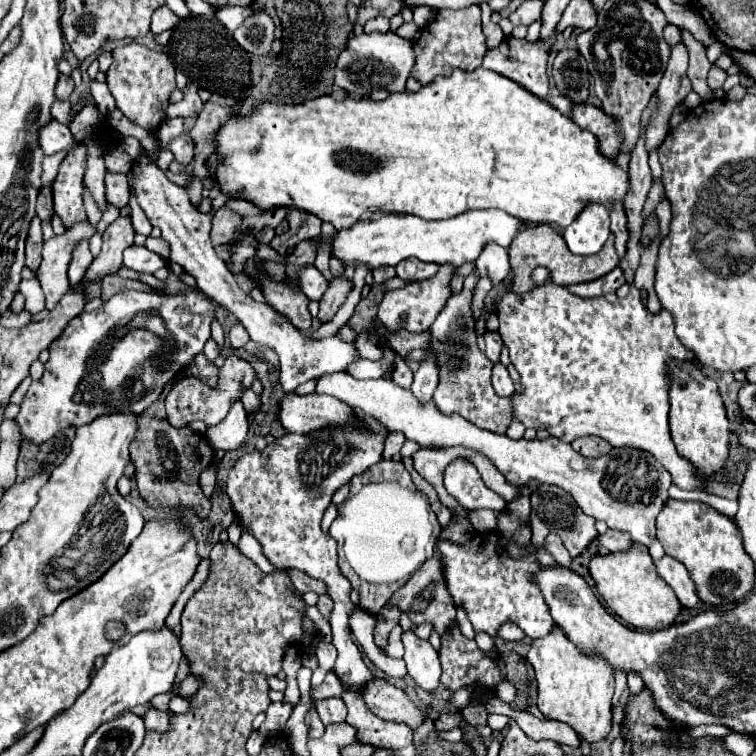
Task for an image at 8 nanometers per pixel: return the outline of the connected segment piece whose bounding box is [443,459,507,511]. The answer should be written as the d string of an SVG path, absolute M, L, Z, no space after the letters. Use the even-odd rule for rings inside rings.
M455 459L453 463L449 463L443 475L443 483L449 495L453 495L459 501L459 505L463 505L463 509L467 511L503 511L507 507L507 503L497 493L485 487L479 471L467 459Z

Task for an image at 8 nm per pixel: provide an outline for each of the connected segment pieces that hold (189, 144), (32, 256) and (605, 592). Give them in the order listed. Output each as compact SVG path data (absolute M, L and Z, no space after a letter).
M185 131L185 133L179 135L179 137L175 137L175 139L167 145L167 149L175 155L175 161L179 161L181 165L187 165L193 161L194 147L193 139L189 137L189 131Z
M35 217L31 221L29 231L27 231L27 243L25 243L25 255L27 255L25 265L29 269L33 269L33 271L41 263L41 247L43 247L43 239L41 239L41 219Z
M635 543L629 551L623 553L597 555L589 563L589 571L595 581L597 593L603 597L605 605L627 625L645 631L661 631L675 623L681 611L681 603L671 587L655 573L653 559L647 547Z

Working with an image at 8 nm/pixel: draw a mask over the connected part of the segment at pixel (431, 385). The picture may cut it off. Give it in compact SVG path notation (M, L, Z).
M433 357L425 359L419 367L419 371L415 373L415 381L411 385L411 393L419 399L419 403L429 403L433 397L433 391L437 387L437 379L439 379L439 367L433 361Z

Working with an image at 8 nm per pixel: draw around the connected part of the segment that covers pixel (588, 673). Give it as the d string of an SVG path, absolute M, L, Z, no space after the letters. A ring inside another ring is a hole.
M559 627L547 637L535 639L527 661L535 669L537 679L537 707L545 719L567 723L575 729L577 737L585 743L597 743L611 731L611 697L613 697L613 669L599 655L583 655Z

